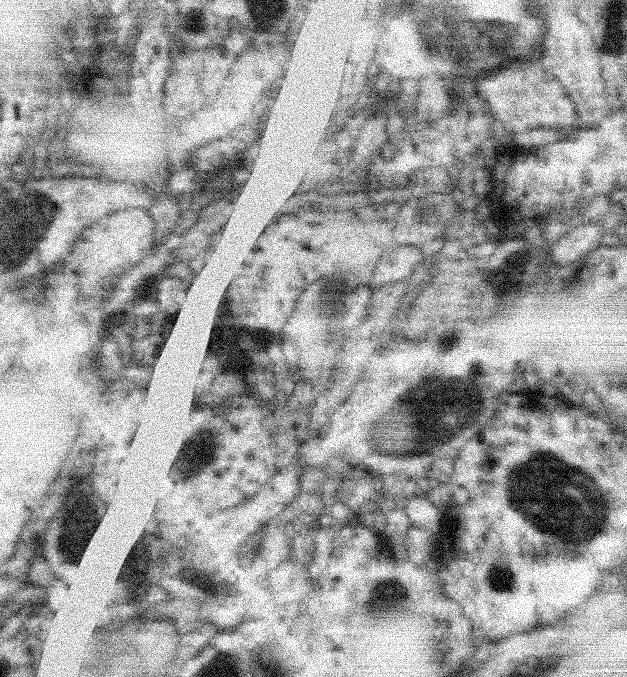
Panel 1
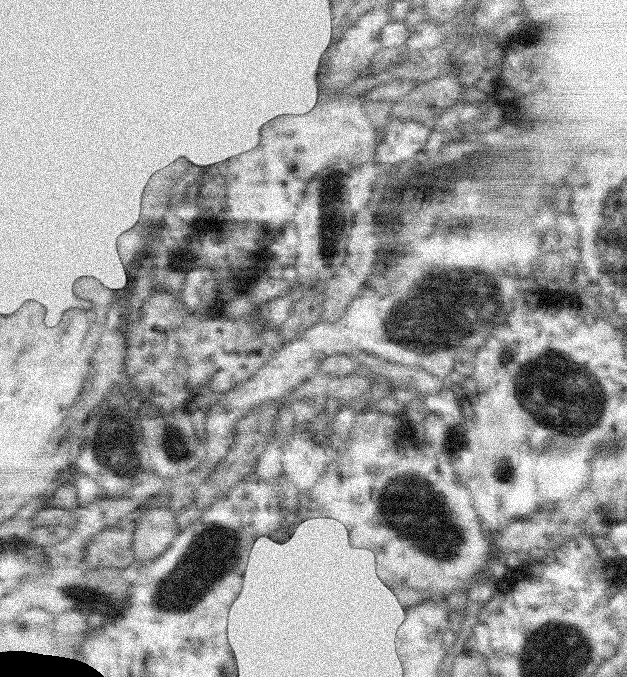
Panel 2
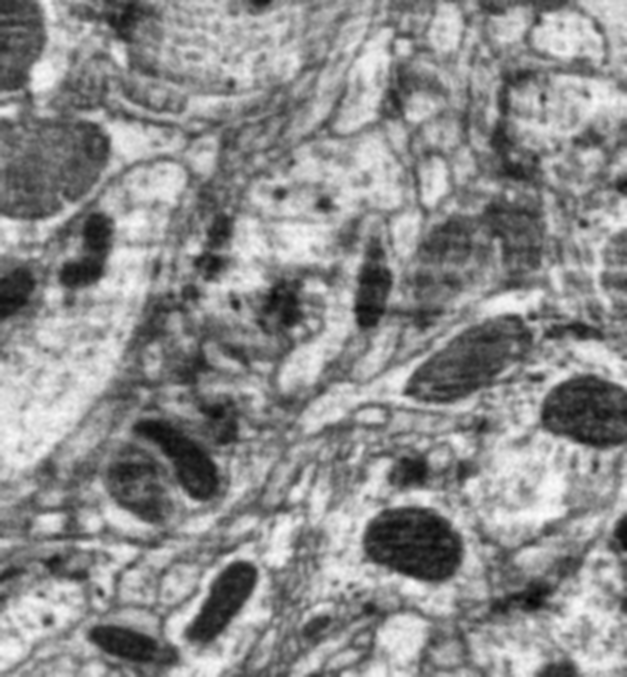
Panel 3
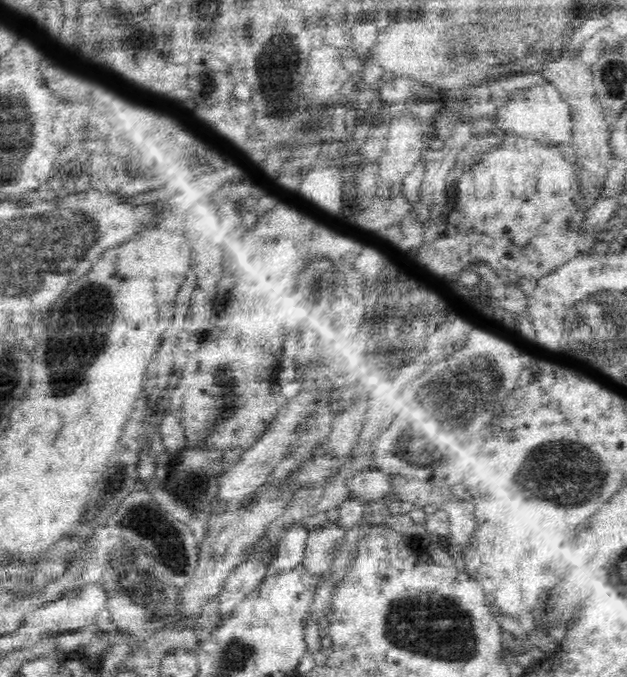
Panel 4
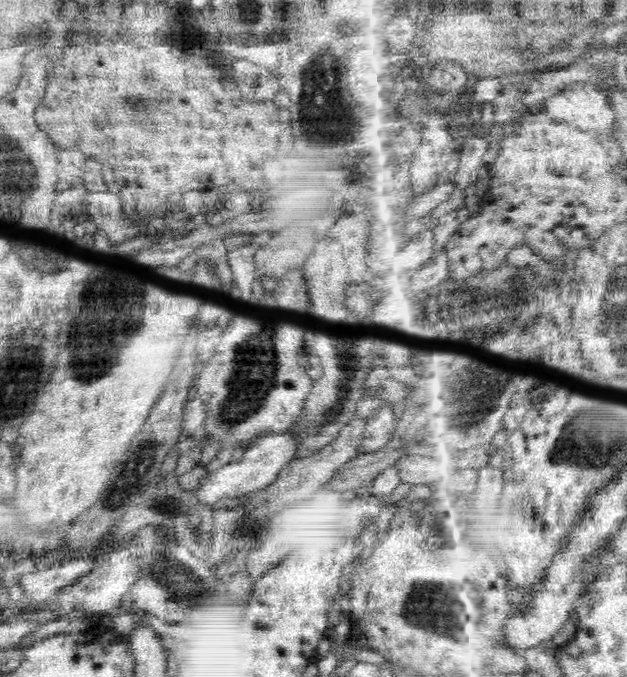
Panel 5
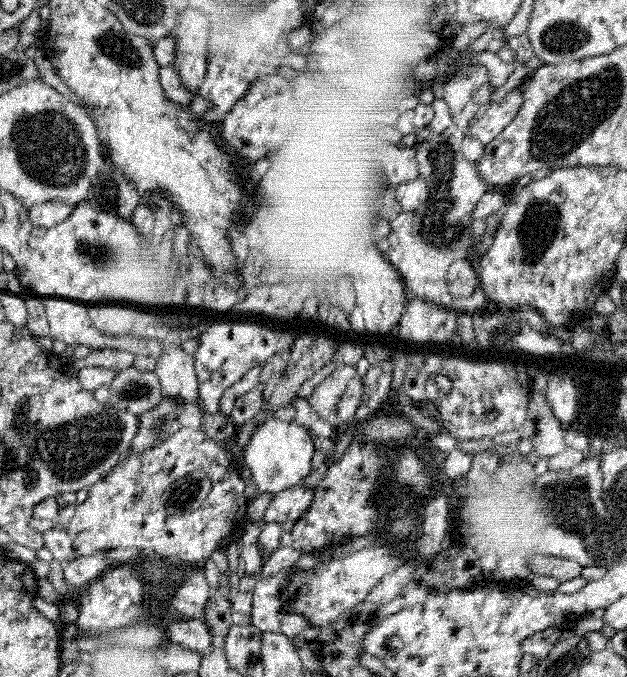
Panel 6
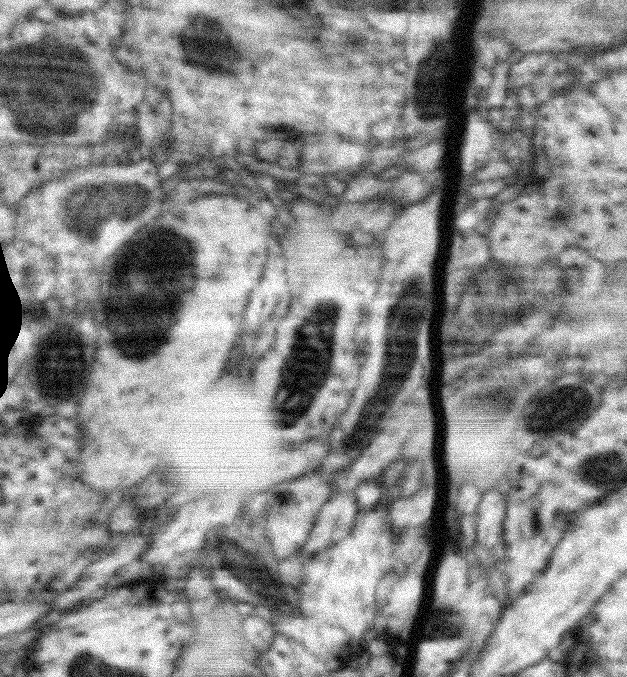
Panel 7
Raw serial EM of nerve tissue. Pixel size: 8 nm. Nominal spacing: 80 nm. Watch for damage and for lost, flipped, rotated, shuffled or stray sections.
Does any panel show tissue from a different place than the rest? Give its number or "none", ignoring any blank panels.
6

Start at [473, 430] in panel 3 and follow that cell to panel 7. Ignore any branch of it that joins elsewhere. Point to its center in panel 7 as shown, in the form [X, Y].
[491, 508]

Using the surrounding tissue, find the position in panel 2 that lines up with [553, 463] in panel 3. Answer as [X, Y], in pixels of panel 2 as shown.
[525, 447]

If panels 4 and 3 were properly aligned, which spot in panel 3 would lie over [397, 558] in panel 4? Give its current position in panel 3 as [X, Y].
[393, 484]

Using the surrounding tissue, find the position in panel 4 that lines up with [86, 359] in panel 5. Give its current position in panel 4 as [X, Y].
[58, 377]

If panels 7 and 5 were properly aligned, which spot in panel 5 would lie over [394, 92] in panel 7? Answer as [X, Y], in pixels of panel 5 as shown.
[277, 131]

